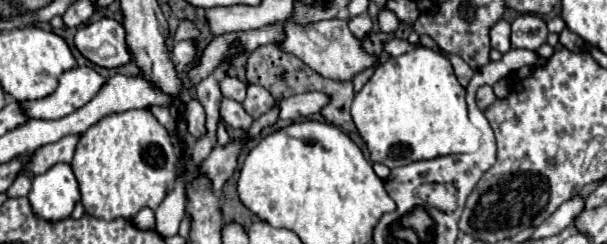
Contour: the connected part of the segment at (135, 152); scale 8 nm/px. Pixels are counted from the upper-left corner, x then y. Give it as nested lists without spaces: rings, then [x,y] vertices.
[[[144,108],[108,116],[108,120],[100,120],[100,124],[88,128],[78,140],[70,166],[82,192],[84,210],[90,216],[132,220],[140,208],[156,210],[172,190],[178,172],[178,150],[166,128]]]

